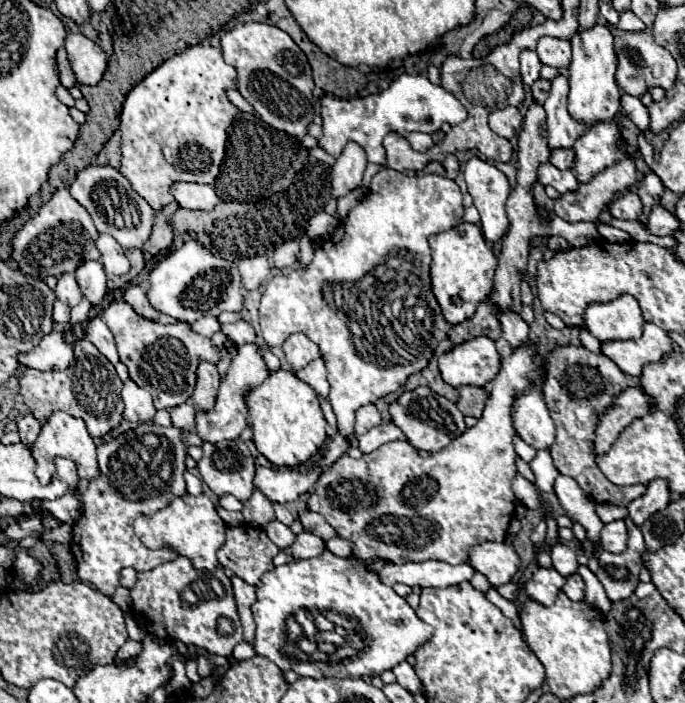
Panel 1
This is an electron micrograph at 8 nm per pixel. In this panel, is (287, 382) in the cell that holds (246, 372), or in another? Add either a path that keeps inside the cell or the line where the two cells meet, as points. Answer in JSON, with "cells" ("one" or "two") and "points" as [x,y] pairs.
{"cells":"two","points":[[249,426],[249,406],[246,404],[246,398],[254,388],[261,386],[262,382],[265,382],[271,373]]}

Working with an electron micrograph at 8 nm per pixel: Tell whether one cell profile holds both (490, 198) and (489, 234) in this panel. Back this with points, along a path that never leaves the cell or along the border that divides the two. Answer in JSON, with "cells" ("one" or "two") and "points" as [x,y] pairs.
{"cells":"one","points":[[488,216]]}

